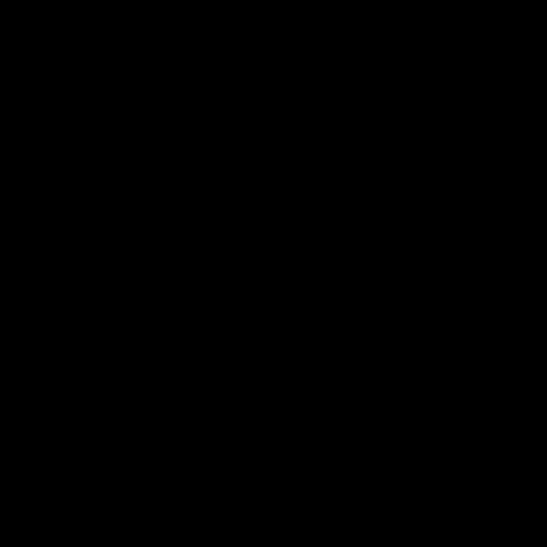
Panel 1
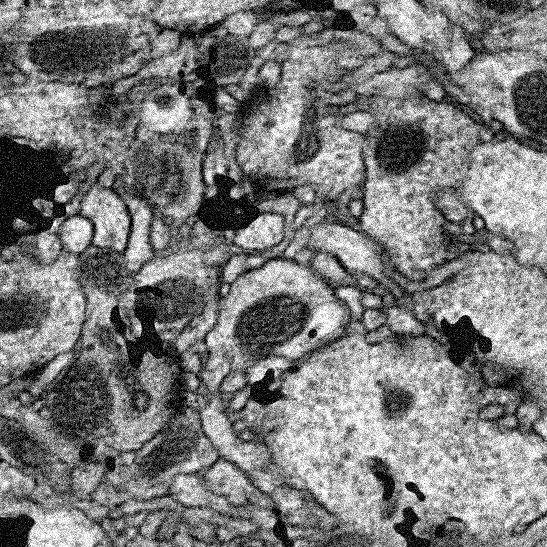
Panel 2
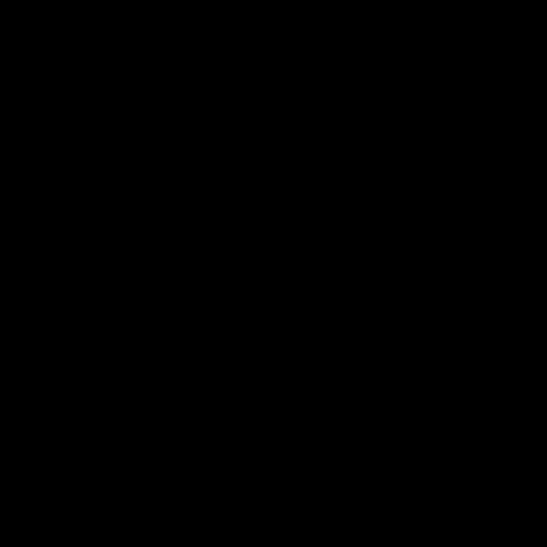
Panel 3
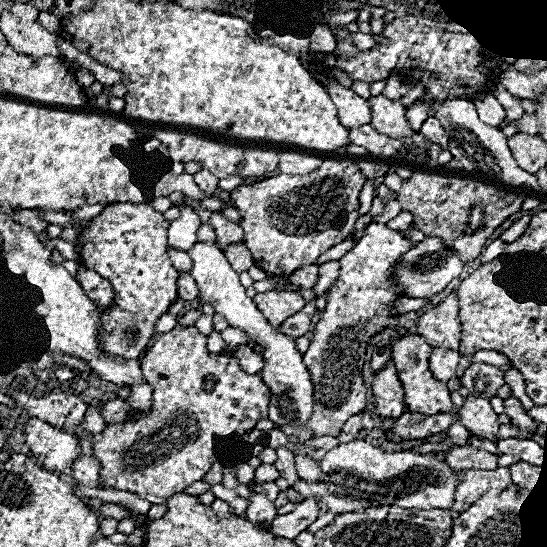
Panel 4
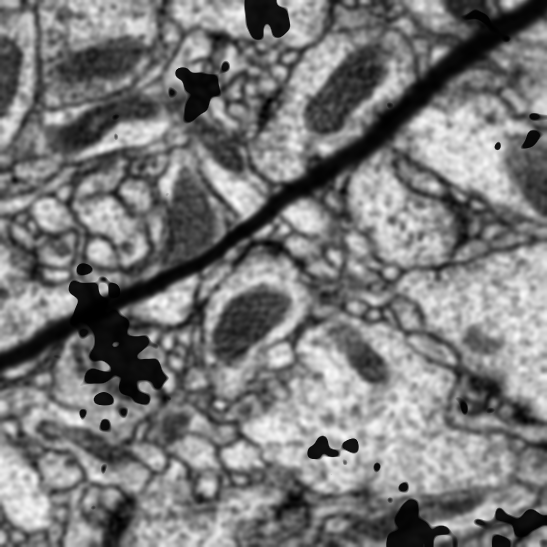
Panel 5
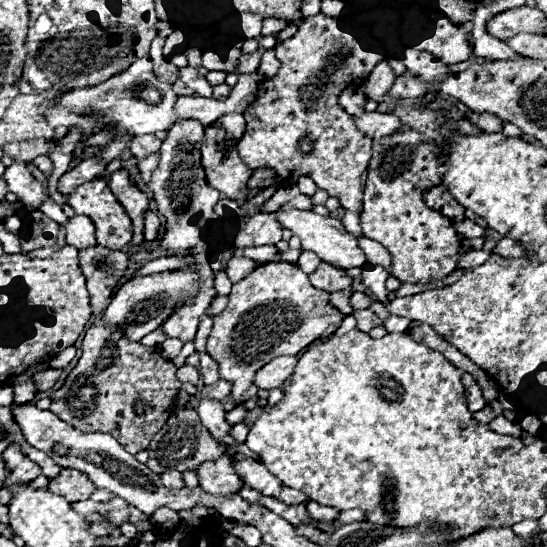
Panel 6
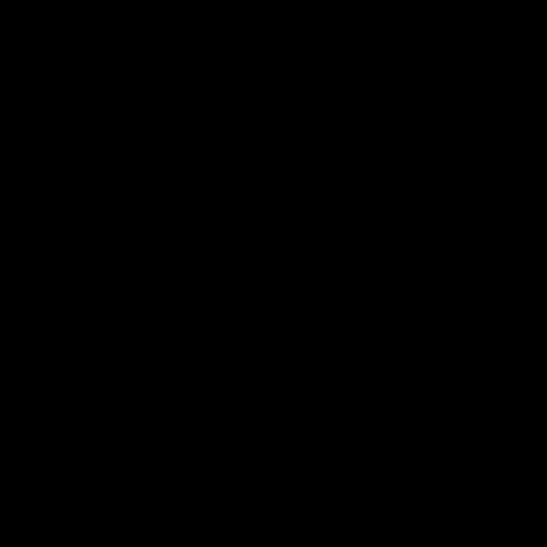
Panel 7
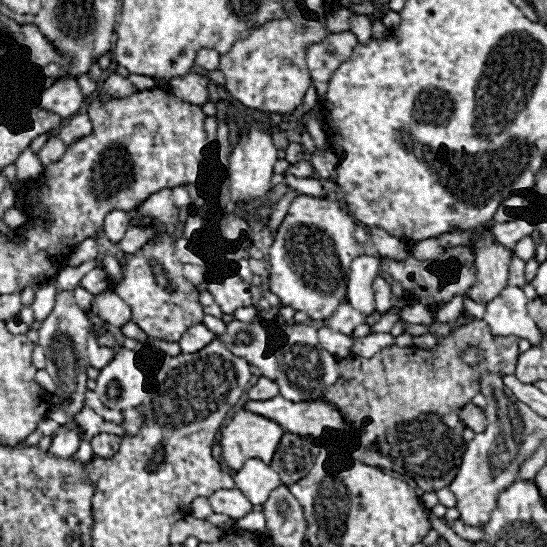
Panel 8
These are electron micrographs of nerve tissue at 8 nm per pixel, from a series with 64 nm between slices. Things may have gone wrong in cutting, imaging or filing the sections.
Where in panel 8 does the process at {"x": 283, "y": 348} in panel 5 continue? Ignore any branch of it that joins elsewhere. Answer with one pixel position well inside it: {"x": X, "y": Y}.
{"x": 362, "y": 271}

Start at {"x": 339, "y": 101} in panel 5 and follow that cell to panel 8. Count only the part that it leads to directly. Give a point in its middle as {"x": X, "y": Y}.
{"x": 153, "y": 284}

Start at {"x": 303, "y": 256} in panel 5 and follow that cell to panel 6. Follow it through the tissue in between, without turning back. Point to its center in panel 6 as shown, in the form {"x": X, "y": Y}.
{"x": 307, "y": 262}

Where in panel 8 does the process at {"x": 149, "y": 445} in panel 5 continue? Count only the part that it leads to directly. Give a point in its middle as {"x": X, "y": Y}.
{"x": 507, "y": 314}

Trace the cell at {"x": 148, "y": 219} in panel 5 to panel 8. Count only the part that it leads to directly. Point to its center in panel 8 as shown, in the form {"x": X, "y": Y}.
{"x": 264, "y": 389}

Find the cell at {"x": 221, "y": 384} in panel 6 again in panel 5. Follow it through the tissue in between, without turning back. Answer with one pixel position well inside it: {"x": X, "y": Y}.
{"x": 196, "y": 379}

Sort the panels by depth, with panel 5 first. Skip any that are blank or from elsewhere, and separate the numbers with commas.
5, 4, 6, 2, 8

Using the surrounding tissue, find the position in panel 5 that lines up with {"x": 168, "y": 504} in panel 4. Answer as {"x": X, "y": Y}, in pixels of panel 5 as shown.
{"x": 314, "y": 32}

